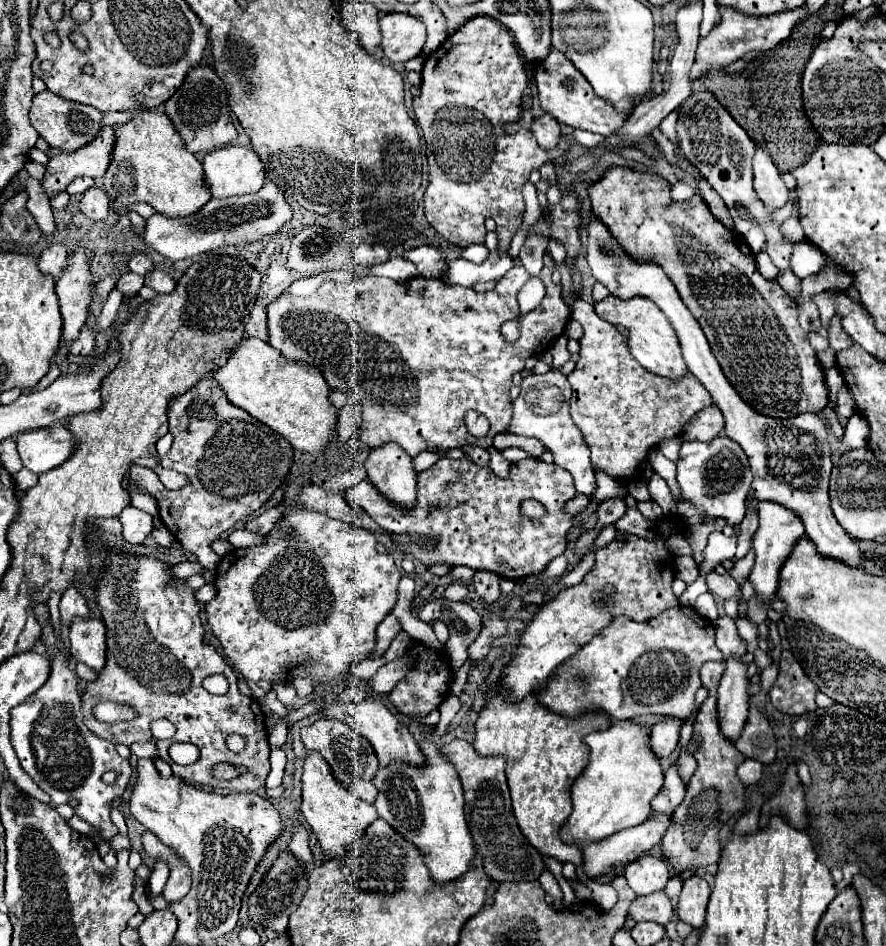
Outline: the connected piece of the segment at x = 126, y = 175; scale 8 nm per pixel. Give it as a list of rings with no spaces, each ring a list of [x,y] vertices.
[[[138,109],[134,111],[134,119],[128,121],[126,125],[116,127],[118,139],[116,147],[112,153],[112,163],[102,179],[102,189],[114,199],[120,201],[122,205],[132,205],[132,203],[148,203],[156,209],[156,213],[166,215],[166,217],[186,217],[196,211],[200,211],[208,201],[210,201],[210,189],[206,187],[206,177],[202,171],[200,161],[190,155],[184,149],[184,143],[174,129],[172,121],[164,115],[160,109]]]

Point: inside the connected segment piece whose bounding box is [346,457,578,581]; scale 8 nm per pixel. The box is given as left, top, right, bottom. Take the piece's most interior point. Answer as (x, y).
(475, 516)

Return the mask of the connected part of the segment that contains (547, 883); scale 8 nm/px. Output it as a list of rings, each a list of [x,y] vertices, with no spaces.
[[[544,871],[544,873],[540,875],[540,879],[538,879],[538,881],[540,881],[542,889],[554,897],[554,909],[562,911],[562,909],[564,909],[564,905],[562,905],[562,891],[560,891],[560,887],[558,887],[558,883],[556,883],[554,875],[552,875],[550,871]]]

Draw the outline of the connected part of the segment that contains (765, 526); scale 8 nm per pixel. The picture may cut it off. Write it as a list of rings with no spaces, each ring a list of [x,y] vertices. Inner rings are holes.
[[[760,501],[758,503],[758,515],[760,515],[760,527],[754,535],[756,563],[750,571],[748,581],[752,583],[756,595],[760,595],[764,599],[764,603],[770,603],[776,597],[778,571],[782,569],[786,555],[790,555],[790,551],[794,549],[794,543],[798,543],[798,539],[804,537],[804,525],[792,511],[788,511],[786,507],[782,507],[778,503],[772,503],[772,501]]]

